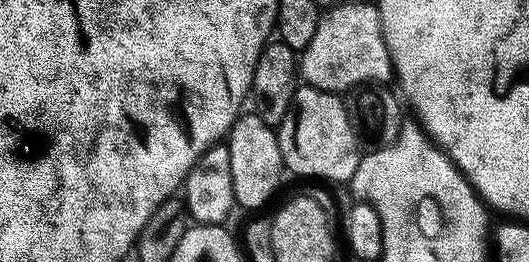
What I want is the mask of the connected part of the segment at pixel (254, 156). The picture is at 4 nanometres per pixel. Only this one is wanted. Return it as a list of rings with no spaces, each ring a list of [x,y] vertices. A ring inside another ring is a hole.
[[[256,113],[239,114],[230,126],[228,144],[228,166],[232,173],[234,201],[241,207],[262,207],[278,191],[284,175],[284,147],[278,141],[277,130]]]

